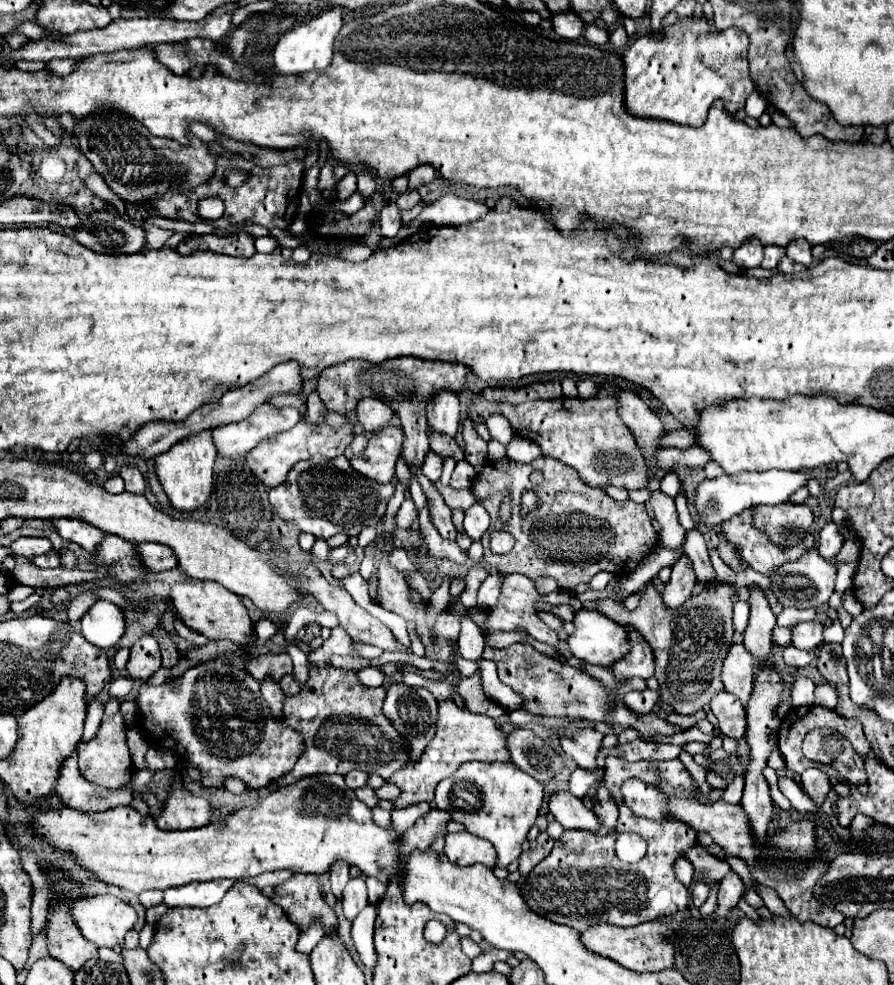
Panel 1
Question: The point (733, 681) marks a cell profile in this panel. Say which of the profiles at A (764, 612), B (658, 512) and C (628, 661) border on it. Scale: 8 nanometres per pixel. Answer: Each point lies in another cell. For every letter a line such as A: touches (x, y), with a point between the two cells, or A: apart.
A: touches (750, 654)
B: apart
C: apart

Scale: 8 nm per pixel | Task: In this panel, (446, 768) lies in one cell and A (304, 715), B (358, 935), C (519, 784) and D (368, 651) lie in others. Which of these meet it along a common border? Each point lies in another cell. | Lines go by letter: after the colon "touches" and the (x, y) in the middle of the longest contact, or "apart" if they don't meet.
A: touches (395, 771)
B: apart
C: touches (460, 765)
D: apart

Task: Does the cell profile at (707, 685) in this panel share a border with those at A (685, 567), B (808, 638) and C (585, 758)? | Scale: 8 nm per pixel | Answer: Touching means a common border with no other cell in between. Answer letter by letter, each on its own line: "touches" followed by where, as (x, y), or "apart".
A: touches (680, 605)
B: apart
C: apart

